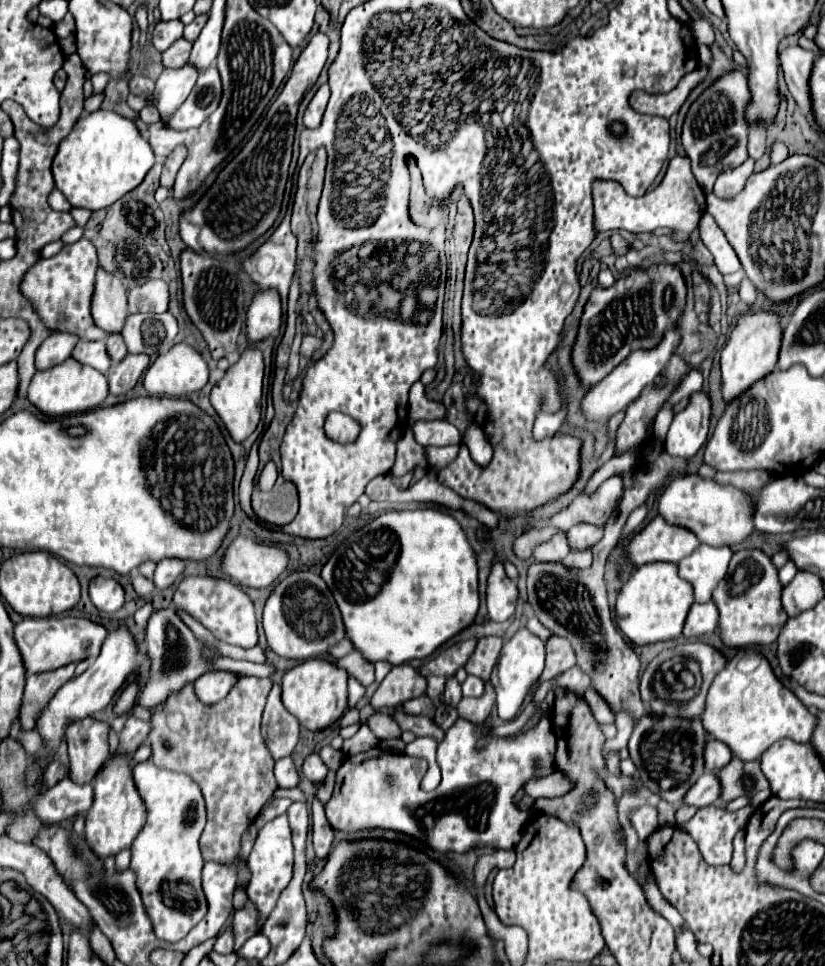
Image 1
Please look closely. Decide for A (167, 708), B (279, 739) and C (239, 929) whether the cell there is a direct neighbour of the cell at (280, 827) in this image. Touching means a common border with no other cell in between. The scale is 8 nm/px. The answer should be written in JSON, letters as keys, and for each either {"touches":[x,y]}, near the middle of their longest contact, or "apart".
{"A":{"touches":[250,875]},"B":"apart","C":{"touches":[256,915]}}

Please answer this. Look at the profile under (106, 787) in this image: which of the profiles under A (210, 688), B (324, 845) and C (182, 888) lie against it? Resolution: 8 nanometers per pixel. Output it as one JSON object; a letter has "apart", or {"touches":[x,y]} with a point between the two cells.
{"A":"apart","B":"apart","C":{"touches":[143,803]}}

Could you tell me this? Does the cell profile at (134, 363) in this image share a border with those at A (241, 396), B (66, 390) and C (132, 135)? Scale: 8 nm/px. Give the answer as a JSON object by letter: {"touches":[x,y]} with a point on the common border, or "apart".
{"A":"apart","B":{"touches":[107,385]},"C":"apart"}

